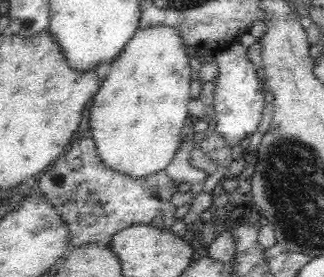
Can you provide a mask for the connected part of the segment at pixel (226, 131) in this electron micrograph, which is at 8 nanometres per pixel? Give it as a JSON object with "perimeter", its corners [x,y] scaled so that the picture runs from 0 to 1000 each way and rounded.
{"perimeter":[[[728,144],[694,177],[664,184],[673,271],[664,282],[657,375],[667,412],[667,473],[682,480],[713,527],[759,520],[793,469],[821,368],[812,357],[809,296],[765,209],[765,181]]]}

